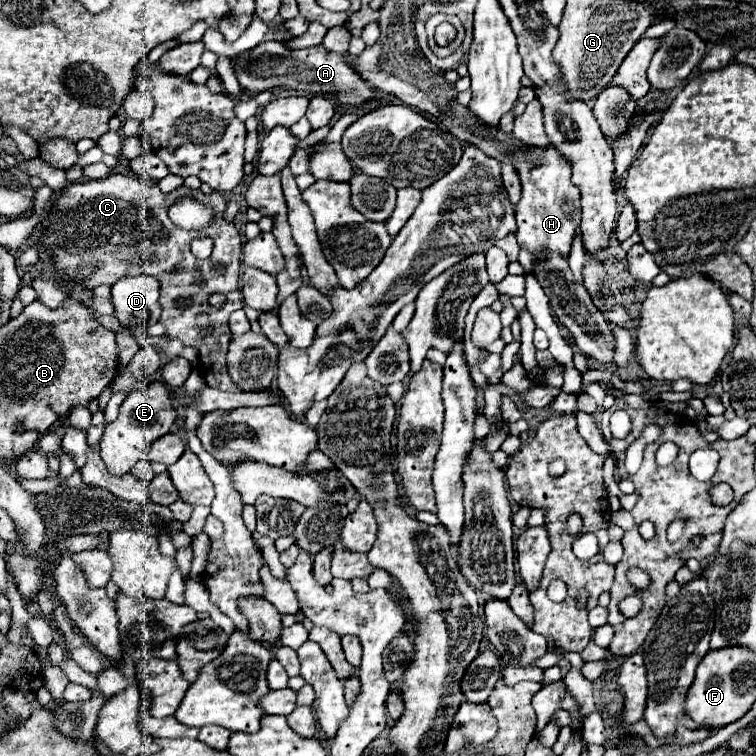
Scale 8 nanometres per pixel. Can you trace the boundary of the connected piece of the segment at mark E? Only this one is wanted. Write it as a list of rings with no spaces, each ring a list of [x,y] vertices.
[[[150,382],[144,390],[142,388],[132,390],[128,398],[122,402],[118,418],[106,424],[100,440],[100,456],[108,472],[114,476],[128,474],[138,460],[146,458],[150,444],[170,430],[170,426],[174,424],[174,418],[176,418],[176,412],[172,408],[172,396],[162,382]]]

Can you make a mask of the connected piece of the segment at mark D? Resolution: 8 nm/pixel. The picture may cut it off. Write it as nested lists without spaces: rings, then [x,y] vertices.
[[[126,276],[112,286],[114,314],[134,338],[146,336],[146,326],[160,320],[160,282],[154,276]]]

